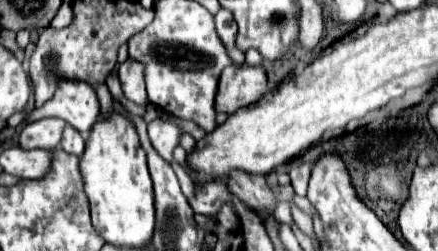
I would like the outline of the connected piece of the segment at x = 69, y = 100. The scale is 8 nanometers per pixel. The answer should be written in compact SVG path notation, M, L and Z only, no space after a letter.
M59 83L57 95L45 107L31 113L31 121L41 117L61 117L87 139L99 121L99 101L95 91L85 87L85 83Z

